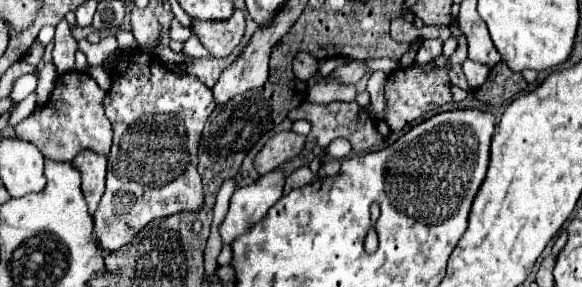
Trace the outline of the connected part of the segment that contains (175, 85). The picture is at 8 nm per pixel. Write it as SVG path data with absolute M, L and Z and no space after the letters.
M134 48L134 50L120 50L118 54L118 68L114 68L112 78L114 84L104 100L104 108L106 108L106 116L114 126L114 144L112 144L112 152L108 156L108 176L106 176L106 192L98 204L98 210L94 212L94 234L100 242L100 246L104 250L118 250L122 248L126 242L130 242L150 220L154 218L164 218L164 216L172 216L172 214L180 214L180 212L198 212L204 206L204 192L202 192L202 178L198 174L198 144L200 144L200 136L202 136L202 128L208 120L208 116L212 114L216 102L212 96L212 90L208 86L204 86L196 76L174 76L170 74L162 62L158 60L158 56L150 56L148 52L144 52L142 48Z

